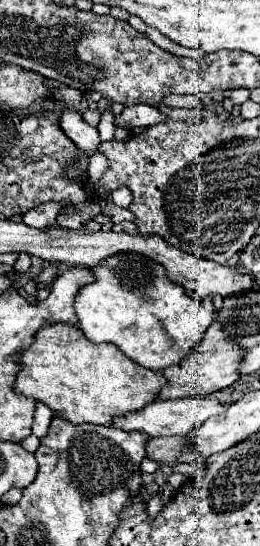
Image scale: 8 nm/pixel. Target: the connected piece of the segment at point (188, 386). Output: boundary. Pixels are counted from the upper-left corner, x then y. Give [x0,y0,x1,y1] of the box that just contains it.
[159,321,243,399]

